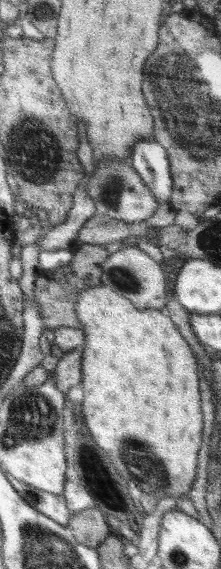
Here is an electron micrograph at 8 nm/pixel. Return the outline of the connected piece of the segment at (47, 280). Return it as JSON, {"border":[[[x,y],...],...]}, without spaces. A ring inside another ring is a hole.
{"border":[[[81,244],[74,247],[72,261],[68,265],[54,271],[37,270],[38,281],[34,289],[34,302],[41,311],[42,322],[45,328],[55,332],[58,328],[74,327],[82,329],[75,314],[75,305],[80,293],[88,288],[99,286],[103,272],[103,263],[109,256],[105,246],[94,244]]]}

